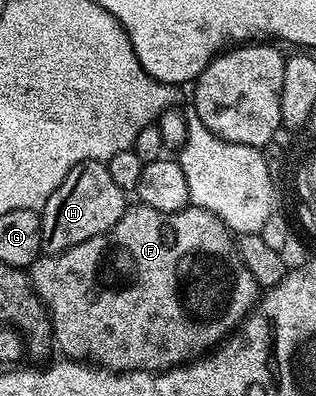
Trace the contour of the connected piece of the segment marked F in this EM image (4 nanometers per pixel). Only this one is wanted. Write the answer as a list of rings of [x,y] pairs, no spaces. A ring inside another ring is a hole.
[[[140,203],[130,204],[119,219],[119,223],[115,223],[115,227],[62,253],[38,257],[28,270],[28,275],[33,281],[33,290],[41,296],[41,302],[49,310],[49,322],[53,324],[53,340],[56,348],[58,350],[61,348],[66,358],[92,363],[114,373],[134,373],[136,369],[164,371],[208,354],[240,326],[252,313],[254,305],[259,300],[259,286],[237,254],[234,234],[219,218],[211,215],[211,211],[196,207],[180,209],[177,213],[164,213]]]

